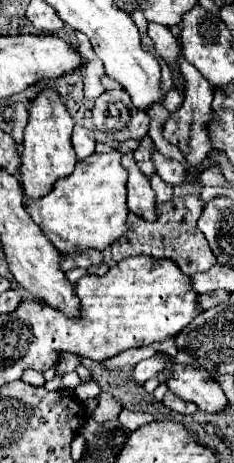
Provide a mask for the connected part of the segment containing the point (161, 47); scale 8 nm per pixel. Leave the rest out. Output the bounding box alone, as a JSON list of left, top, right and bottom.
[147,23,185,93]

